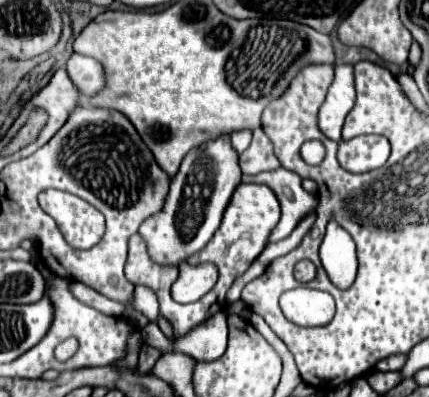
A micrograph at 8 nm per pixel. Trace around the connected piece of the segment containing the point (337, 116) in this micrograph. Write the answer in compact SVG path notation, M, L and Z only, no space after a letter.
M338 63L336 65L336 77L334 83L328 89L328 97L320 109L318 123L320 131L332 139L340 139L344 117L348 115L350 107L354 105L356 89L354 89L354 65L350 63Z

